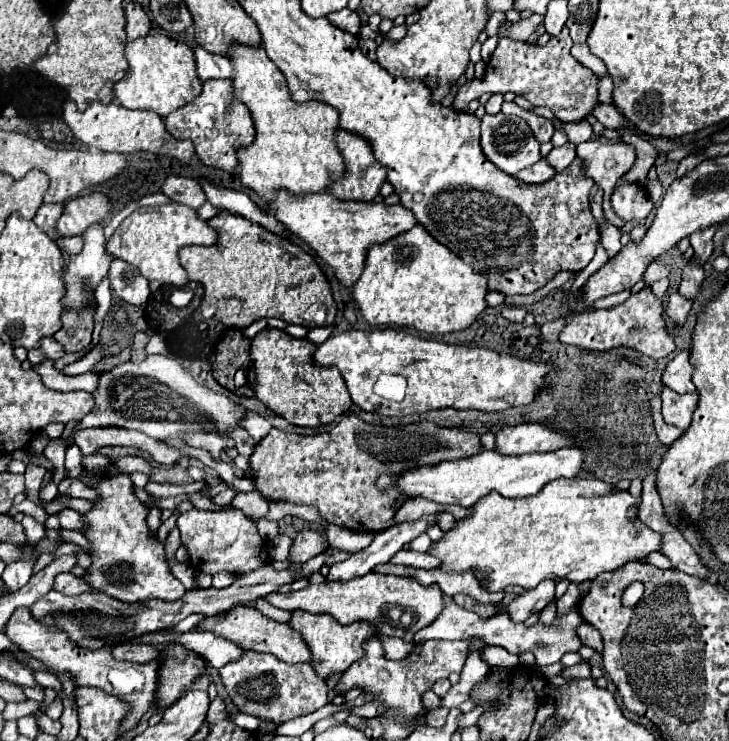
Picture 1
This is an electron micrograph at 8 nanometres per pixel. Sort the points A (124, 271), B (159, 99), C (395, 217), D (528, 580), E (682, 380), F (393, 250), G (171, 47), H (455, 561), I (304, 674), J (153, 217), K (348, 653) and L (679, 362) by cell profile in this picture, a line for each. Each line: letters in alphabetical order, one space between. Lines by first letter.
A
B G
C
D H
E L
F
I
J
K

